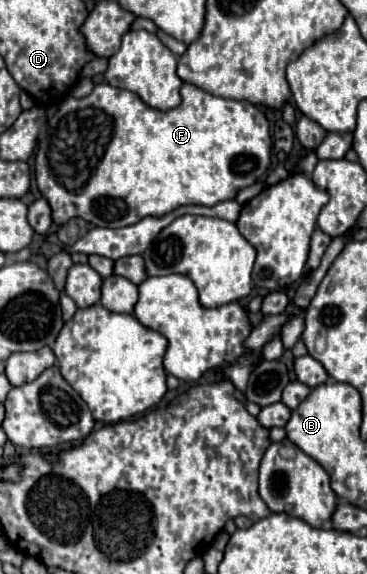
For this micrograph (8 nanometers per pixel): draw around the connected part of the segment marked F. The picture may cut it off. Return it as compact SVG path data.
M107 82L97 84L93 88L93 92L87 98L73 98L69 96L57 110L57 114L47 122L47 128L41 132L39 136L39 146L37 146L37 154L35 154L35 182L39 192L47 198L51 212L53 212L53 222L55 224L65 224L71 218L83 218L85 222L91 222L95 226L109 226L109 228L123 228L129 224L139 222L139 218L145 216L163 216L171 210L175 210L177 206L185 206L185 204L201 204L201 206L215 206L223 200L233 200L235 194L241 188L253 186L261 174L265 174L265 170L269 168L269 154L271 154L271 136L269 136L269 122L267 118L251 104L245 100L229 100L229 98L219 98L213 96L193 84L183 84L181 86L181 104L173 110L161 112L155 110L151 106L147 106L137 94L129 92L129 90L119 90L109 86Z

